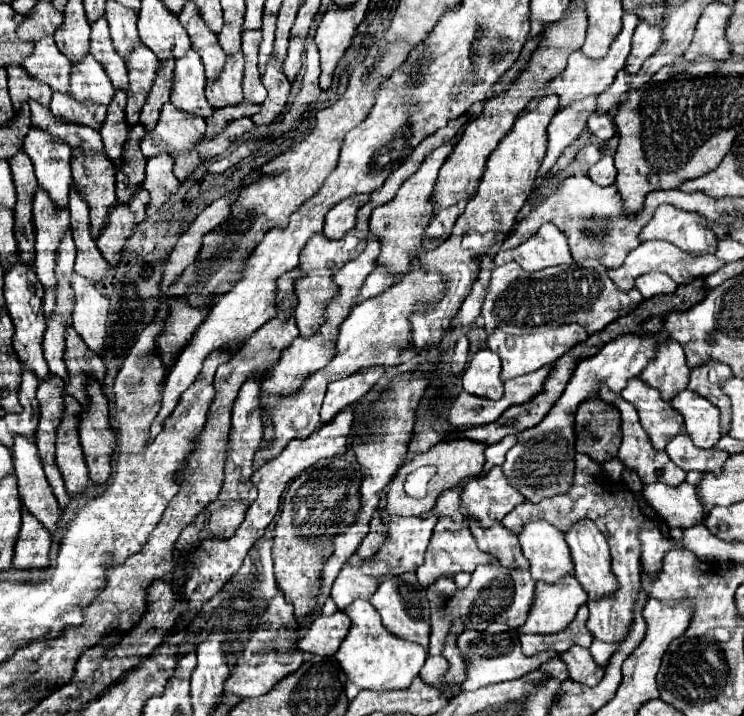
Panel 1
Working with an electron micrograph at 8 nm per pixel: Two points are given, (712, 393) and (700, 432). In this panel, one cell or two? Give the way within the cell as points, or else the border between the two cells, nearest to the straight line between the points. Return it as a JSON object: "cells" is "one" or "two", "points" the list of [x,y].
{"cells":"two","points":[[688,388],[692,391],[697,391],[698,395],[702,395],[702,397],[710,401],[712,405],[718,407],[721,419],[721,432],[723,434]]}

